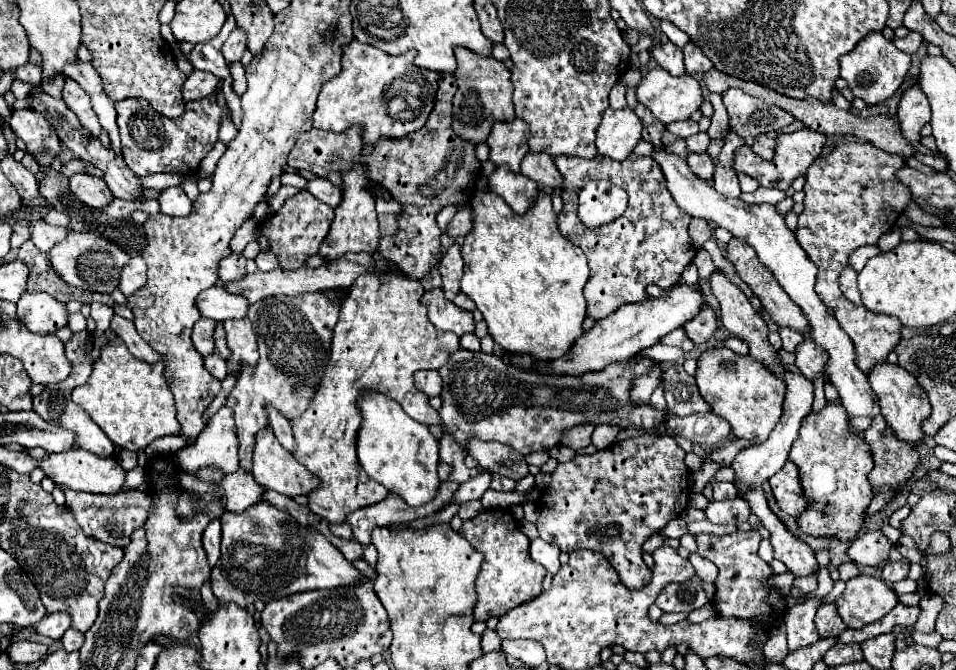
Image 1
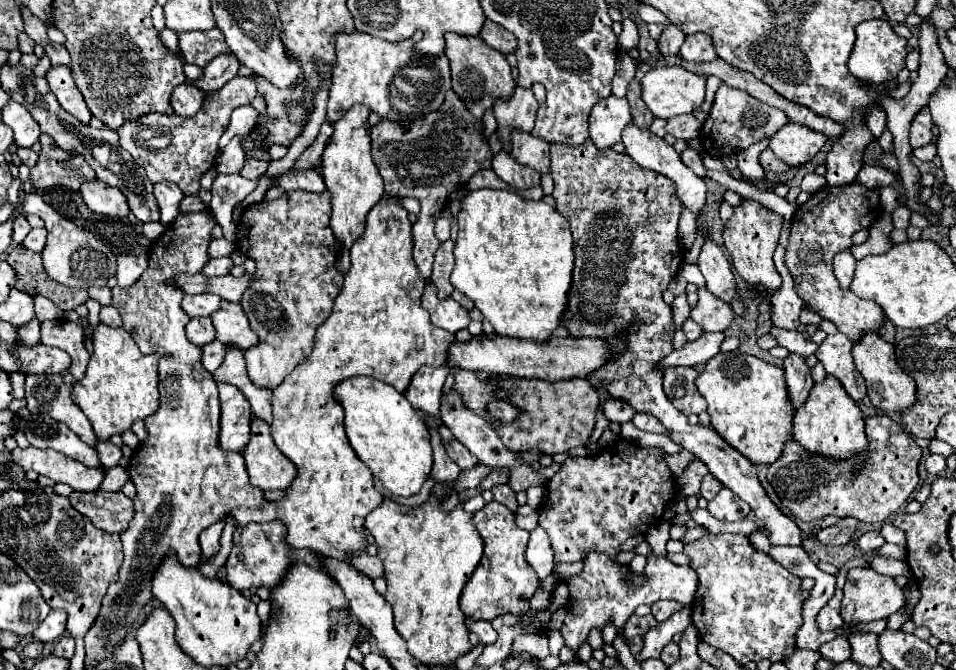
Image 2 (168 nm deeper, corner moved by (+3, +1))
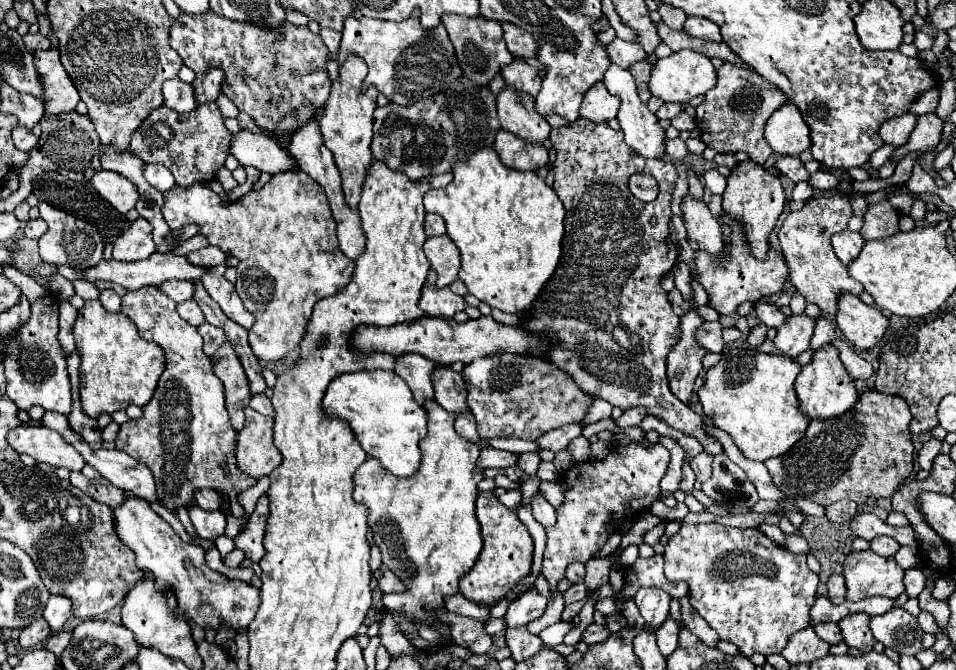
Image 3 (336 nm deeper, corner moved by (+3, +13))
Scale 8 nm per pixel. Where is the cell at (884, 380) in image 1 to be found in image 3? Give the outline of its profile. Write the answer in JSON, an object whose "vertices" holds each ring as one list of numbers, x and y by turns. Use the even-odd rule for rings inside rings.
{"vertices":[[840,292,836,326,858,348,872,350,888,328,888,318,876,308,864,304,850,292]]}

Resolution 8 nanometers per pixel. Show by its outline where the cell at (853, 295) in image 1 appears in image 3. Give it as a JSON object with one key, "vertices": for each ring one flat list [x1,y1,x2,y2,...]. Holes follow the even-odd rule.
{"vertices":[[844,230,844,232,832,236,832,246,834,246,834,254,836,254,844,264,850,264,850,262,858,256,858,252,862,250,864,238,862,238,858,232]]}

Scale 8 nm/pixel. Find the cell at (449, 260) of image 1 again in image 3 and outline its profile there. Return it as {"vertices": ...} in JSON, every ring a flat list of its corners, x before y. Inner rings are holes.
{"vertices":[[448,234,428,238,424,244,424,252,432,264,432,268,438,272,438,286,448,286,458,278,460,268,460,254,456,244,450,240]]}

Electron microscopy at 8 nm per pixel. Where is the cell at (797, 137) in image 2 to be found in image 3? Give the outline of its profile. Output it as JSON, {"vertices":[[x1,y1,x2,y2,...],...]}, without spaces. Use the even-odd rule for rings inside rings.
{"vertices":[[792,102,782,104,768,118,764,138,770,148,782,156,798,156,810,148,810,130,802,120,800,110]]}

